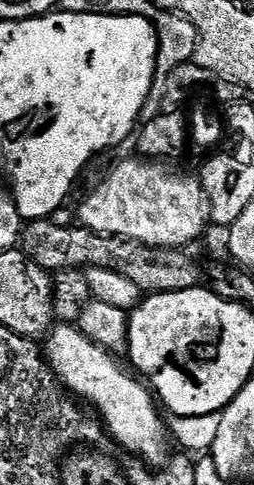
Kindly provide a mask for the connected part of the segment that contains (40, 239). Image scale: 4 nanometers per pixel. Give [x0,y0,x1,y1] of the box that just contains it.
[20,220,204,294]

